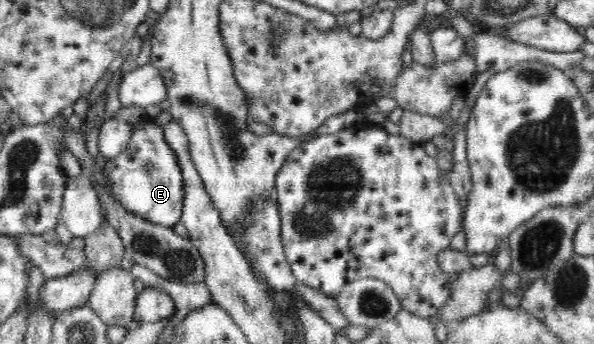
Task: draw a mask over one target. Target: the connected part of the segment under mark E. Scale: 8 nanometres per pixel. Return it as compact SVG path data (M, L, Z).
M142 118L131 124L133 132L128 147L121 154L106 161L103 176L117 202L126 212L172 228L181 221L183 211L182 168L172 146L164 137L164 128L156 122L156 118Z

